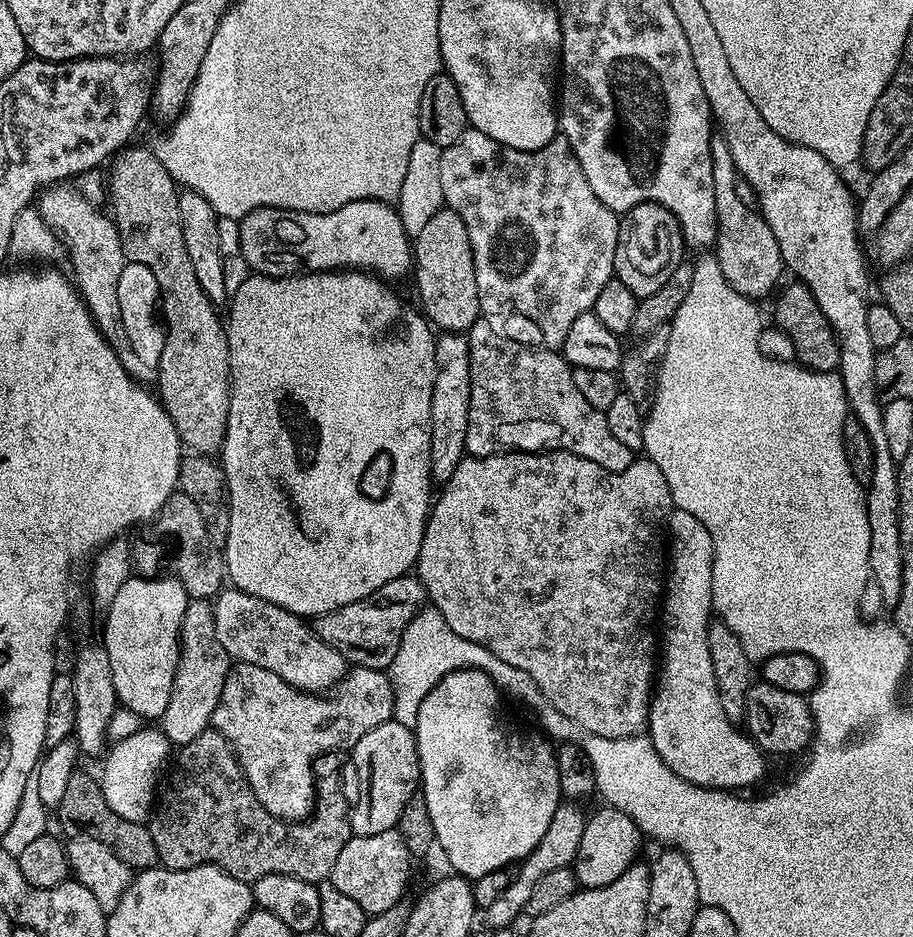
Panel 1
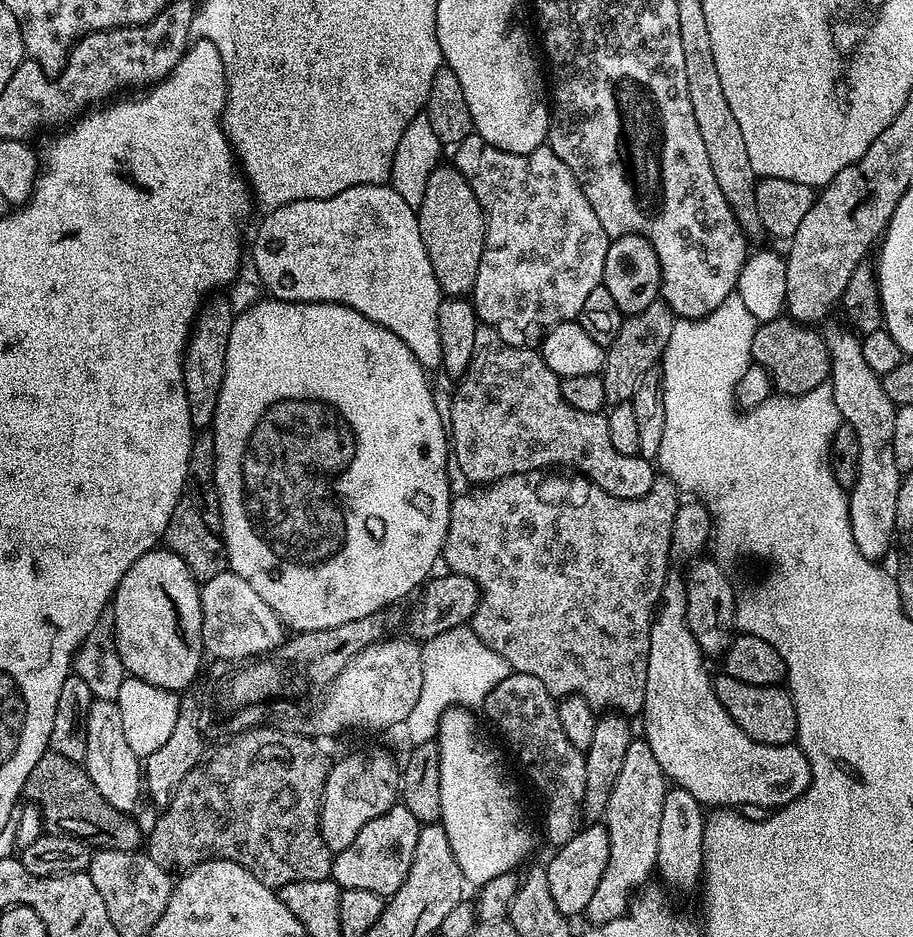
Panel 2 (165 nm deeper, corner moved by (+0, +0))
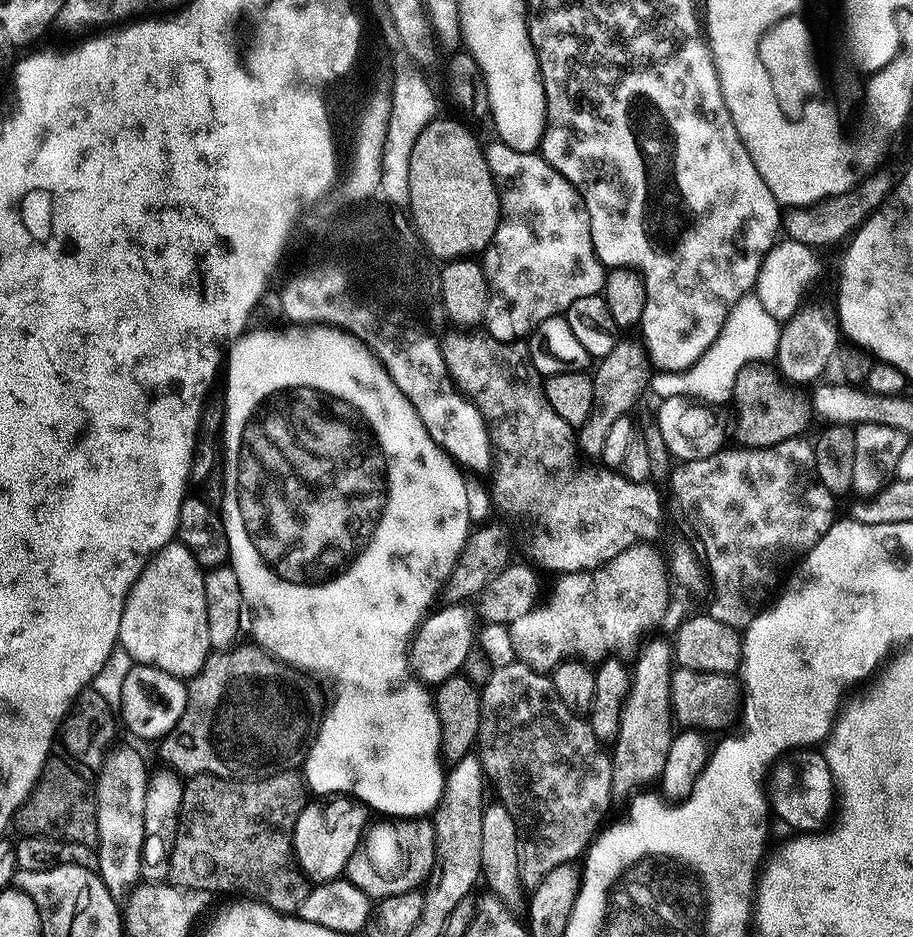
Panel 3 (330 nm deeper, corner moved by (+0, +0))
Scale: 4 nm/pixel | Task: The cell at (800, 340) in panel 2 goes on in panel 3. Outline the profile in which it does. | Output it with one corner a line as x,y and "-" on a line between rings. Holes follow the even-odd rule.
753,362
747,364
746,367
738,374
738,378
732,387
732,400
736,404
736,432
734,428
734,436
736,436
741,445
745,448
769,448
778,442
786,442
795,436
803,437
804,427
808,424
808,419
813,419
812,401
809,393
800,386
793,386
791,383
785,382
779,371
771,363

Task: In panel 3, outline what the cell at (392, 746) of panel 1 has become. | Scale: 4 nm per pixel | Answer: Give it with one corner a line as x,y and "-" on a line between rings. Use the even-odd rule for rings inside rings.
336,794
325,799
324,804
309,802
294,826
292,849
296,852
296,863
312,882
335,880
345,875
348,860
364,837
369,827
370,812
359,800
347,795

